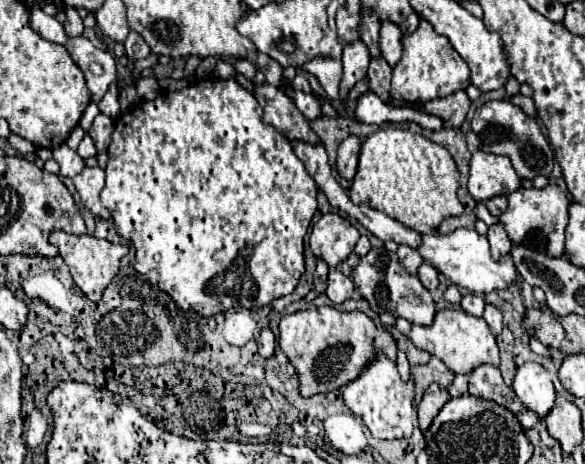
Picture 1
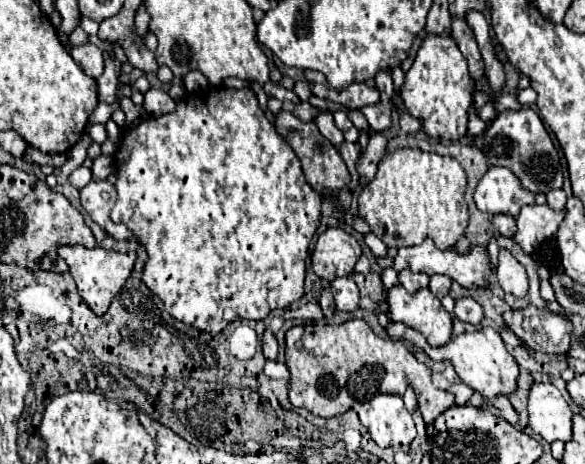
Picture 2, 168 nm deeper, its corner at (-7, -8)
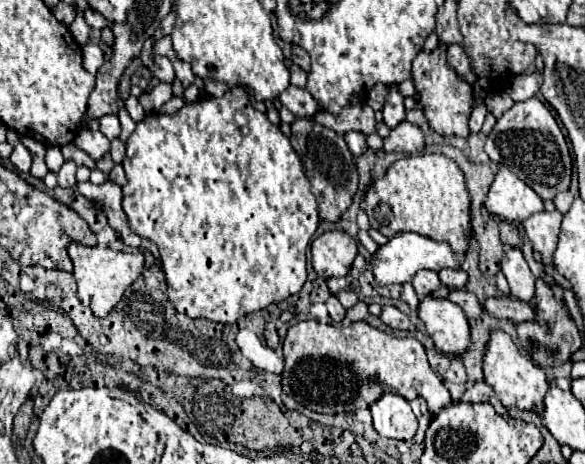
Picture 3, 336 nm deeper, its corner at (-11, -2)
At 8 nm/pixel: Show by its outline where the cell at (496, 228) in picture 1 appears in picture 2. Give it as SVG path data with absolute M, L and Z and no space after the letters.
M499 249L499 265L497 265L497 279L505 293L513 293L515 297L525 297L529 283L525 267L507 251Z

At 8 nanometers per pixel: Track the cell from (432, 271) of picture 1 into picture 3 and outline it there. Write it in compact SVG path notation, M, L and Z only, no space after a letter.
M441 269L439 279L443 285L447 285L451 289L461 289L467 283L467 273L463 273L461 269Z

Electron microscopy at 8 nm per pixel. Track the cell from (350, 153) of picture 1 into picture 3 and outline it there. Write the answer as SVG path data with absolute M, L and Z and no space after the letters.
M403 121L399 123L395 129L391 129L389 137L383 139L383 151L391 153L391 151L403 151L403 153L417 153L421 151L425 145L423 133L419 127Z

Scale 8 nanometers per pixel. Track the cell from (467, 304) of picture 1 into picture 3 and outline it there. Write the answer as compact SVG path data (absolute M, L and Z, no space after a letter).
M453 289L447 299L453 301L453 303L457 303L465 311L465 317L469 321L475 321L483 313L483 307L481 307L477 295L471 293L471 291L467 291L467 289Z

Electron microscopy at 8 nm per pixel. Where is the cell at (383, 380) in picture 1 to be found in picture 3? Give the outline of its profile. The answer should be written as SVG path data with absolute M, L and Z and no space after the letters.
M383 393L373 405L373 427L381 437L389 439L401 439L409 441L403 435L415 435L417 433L417 417L411 411L411 405L401 395Z

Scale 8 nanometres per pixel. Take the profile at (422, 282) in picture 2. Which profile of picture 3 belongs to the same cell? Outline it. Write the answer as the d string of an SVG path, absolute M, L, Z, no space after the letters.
M417 271L417 273L415 273L415 279L413 279L411 283L413 283L415 293L417 293L419 297L423 297L423 295L427 295L427 293L433 293L433 291L437 291L437 289L441 287L439 277L437 277L435 271Z

